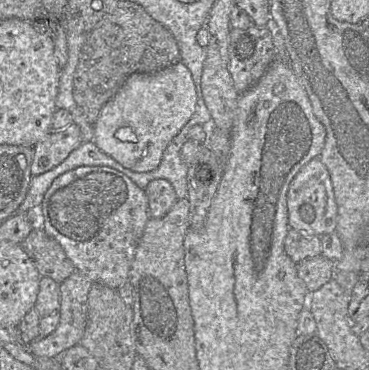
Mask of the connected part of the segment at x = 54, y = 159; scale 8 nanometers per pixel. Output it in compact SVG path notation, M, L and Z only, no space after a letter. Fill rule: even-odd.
M74 122L65 129L49 132L34 145L32 177L45 173L62 163L82 143L80 128Z

